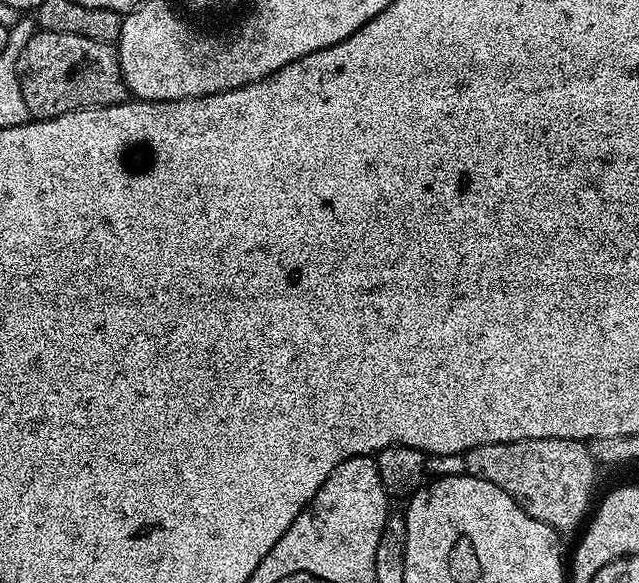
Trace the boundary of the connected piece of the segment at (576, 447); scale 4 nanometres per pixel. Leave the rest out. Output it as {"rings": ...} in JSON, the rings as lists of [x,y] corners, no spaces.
{"rings":[[[524,438],[518,442],[483,444],[471,448],[463,456],[463,462],[464,473],[487,480],[495,484],[495,488],[503,488],[503,492],[507,492],[507,496],[511,496],[511,500],[515,500],[519,508],[523,508],[523,512],[547,524],[552,530],[564,532],[575,529],[577,525],[580,527],[590,513],[589,501],[593,498],[593,481],[596,480],[599,470],[586,443],[570,438]]]}

